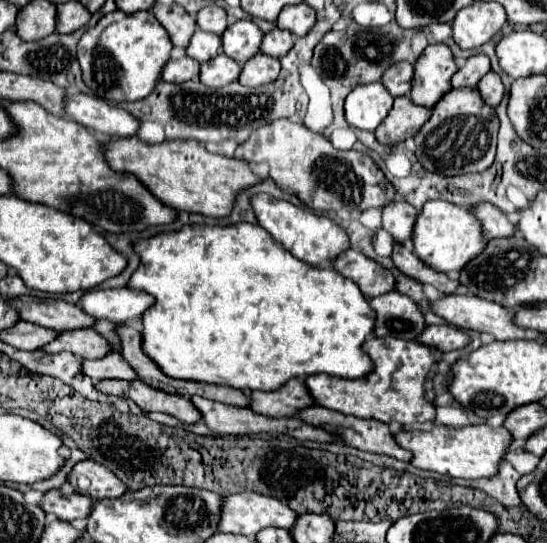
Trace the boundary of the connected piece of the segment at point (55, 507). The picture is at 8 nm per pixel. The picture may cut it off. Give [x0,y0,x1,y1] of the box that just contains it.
[41,490,91,520]

